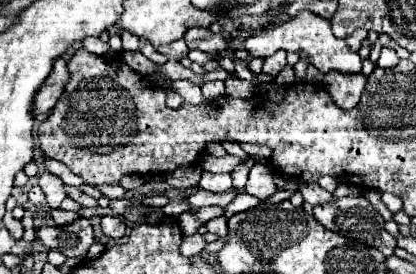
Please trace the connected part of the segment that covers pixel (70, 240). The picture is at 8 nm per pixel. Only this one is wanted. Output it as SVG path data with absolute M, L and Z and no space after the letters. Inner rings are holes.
M79 217L77 221L63 227L41 225L35 231L35 237L47 251L59 249L67 257L85 257L95 241L93 227L85 217Z

